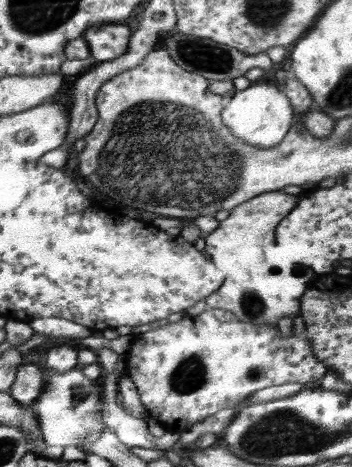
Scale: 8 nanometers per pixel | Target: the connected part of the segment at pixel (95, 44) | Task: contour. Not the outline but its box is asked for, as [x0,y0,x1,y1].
[82,22,131,62]

